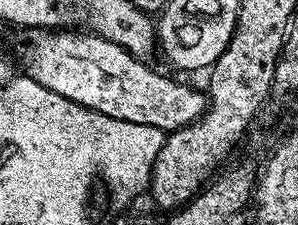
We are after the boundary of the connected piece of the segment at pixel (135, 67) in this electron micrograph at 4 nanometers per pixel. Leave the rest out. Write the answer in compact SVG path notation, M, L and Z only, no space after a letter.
M25 29L20 32L20 35L21 35L21 40L19 40L17 43L17 55L18 56L16 55L16 58L19 60L19 63L20 63L19 58L21 58L21 63L23 66L25 66L24 74L26 76L28 76L28 78L34 79L35 81L39 81L39 85L43 85L43 87L45 89L51 89L51 91L53 93L59 93L59 97L67 97L67 101L75 101L76 103L79 104L80 107L86 107L87 109L91 109L92 111L98 111L99 113L103 113L107 117L115 117L119 121L135 121L135 125L151 125L155 129L159 129L160 131L163 131L166 133L168 133L170 131L177 131L177 130L179 130L180 127L186 127L187 125L191 125L192 123L194 123L197 120L197 118L200 117L201 114L203 114L203 112L205 112L205 108L207 106L207 95L204 90L196 91L195 88L188 87L188 85L185 83L176 83L176 81L171 79L169 76L160 75L159 72L152 71L152 69L149 68L150 64L148 62L146 62L146 60L136 59L136 57L133 56L131 53L127 53L127 49L123 49L119 45L115 45L115 41L107 41L103 37L99 37L98 35L95 35L92 33L78 33L76 30L73 30L73 29L53 29L50 31L45 30L45 29Z

